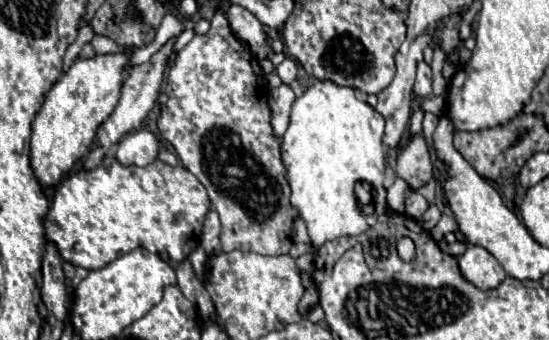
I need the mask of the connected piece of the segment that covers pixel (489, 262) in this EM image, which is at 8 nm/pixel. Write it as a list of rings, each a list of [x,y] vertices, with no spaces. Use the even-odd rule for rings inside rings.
[[[468,247],[458,263],[462,275],[478,289],[496,289],[506,277],[502,265],[484,247]]]

